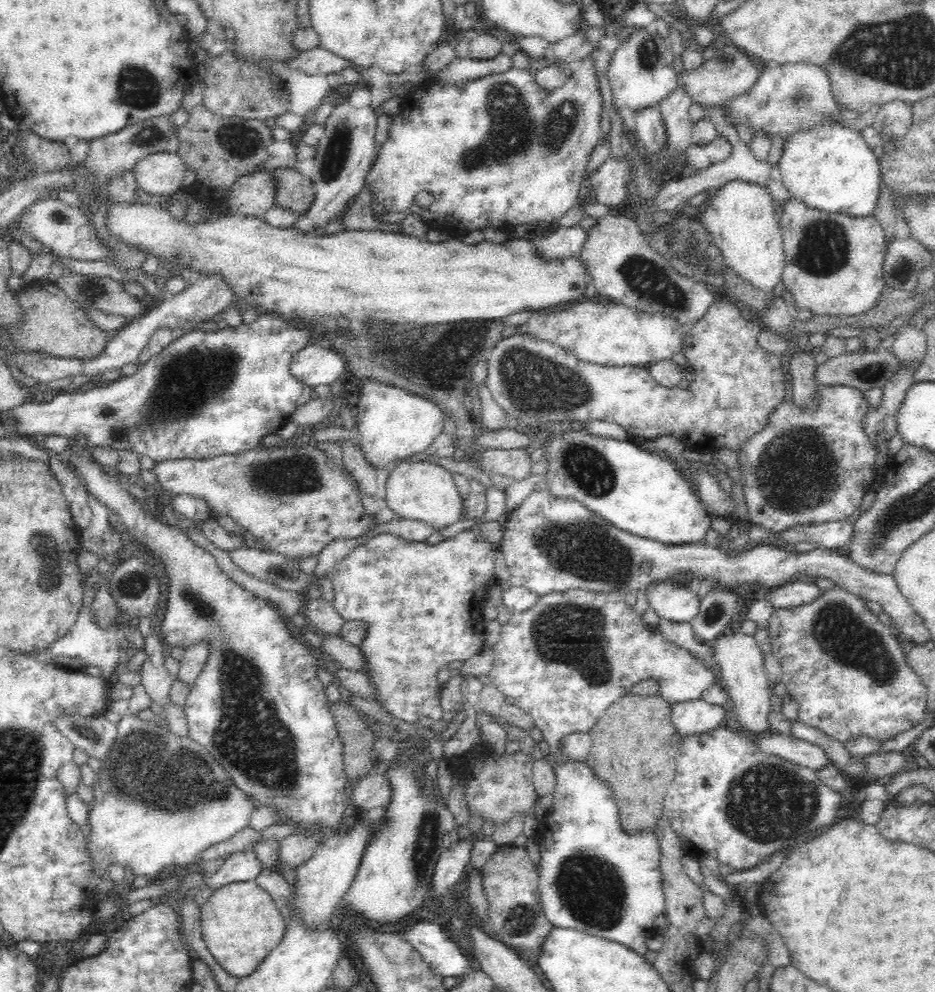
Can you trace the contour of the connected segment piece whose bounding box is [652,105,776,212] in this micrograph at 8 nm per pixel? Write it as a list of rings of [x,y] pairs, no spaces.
[[[708,105],[704,108],[704,111],[718,130],[718,134],[726,137],[732,143],[732,152],[726,160],[711,164],[706,168],[688,173],[682,177],[668,176],[666,182],[661,186],[658,196],[652,200],[656,209],[666,209],[666,211],[670,212],[680,209],[688,199],[698,193],[711,188],[720,188],[720,186],[732,182],[732,180],[743,180],[744,182],[759,184],[765,187],[768,184],[768,180],[776,174],[775,169],[772,169],[767,161],[760,162],[751,153],[749,145],[739,139],[736,127],[730,124],[726,117],[723,116],[723,108],[720,105]]]

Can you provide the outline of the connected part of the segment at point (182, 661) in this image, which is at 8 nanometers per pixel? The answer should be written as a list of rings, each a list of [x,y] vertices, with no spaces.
[[[202,639],[201,641],[192,643],[184,649],[183,656],[179,659],[179,674],[177,678],[186,681],[190,688],[193,688],[198,683],[198,676],[208,656],[210,656],[210,650],[212,645],[208,639]]]

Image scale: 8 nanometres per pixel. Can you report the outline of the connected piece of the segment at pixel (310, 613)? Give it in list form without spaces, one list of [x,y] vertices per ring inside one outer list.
[[[308,599],[303,607],[307,626],[323,634],[340,637],[345,620],[332,604],[324,599]]]

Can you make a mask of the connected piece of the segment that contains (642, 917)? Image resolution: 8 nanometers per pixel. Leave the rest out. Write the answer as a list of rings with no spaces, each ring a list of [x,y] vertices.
[[[547,750],[545,751],[546,758],[553,764],[553,767],[555,768],[555,776],[556,776],[556,783],[555,788],[553,792],[553,806],[551,808],[552,812],[546,816],[546,820],[544,820],[544,826],[540,826],[540,833],[536,833],[536,839],[540,847],[541,852],[541,858],[539,862],[539,866],[537,868],[539,876],[539,890],[540,890],[540,902],[543,906],[543,911],[546,916],[546,918],[550,919],[552,921],[553,926],[562,927],[562,928],[573,928],[574,930],[579,930],[588,934],[593,934],[597,937],[602,937],[605,939],[610,939],[611,941],[620,942],[626,946],[629,946],[632,950],[636,951],[638,954],[644,955],[646,951],[648,951],[648,946],[646,946],[646,938],[652,938],[656,934],[658,934],[657,928],[654,926],[654,920],[656,920],[656,917],[659,914],[663,914],[665,912],[665,894],[663,890],[662,885],[662,868],[660,868],[660,856],[662,856],[662,852],[660,851],[660,844],[658,843],[658,837],[656,837],[656,834],[654,833],[654,830],[650,829],[640,829],[639,831],[636,831],[635,833],[630,833],[630,831],[624,831],[624,827],[622,827],[622,823],[620,823],[619,819],[619,810],[617,809],[617,806],[615,804],[615,798],[613,797],[613,792],[610,787],[607,786],[607,783],[604,779],[600,779],[594,772],[593,768],[589,766],[587,763],[587,760],[567,760],[564,762],[563,766],[556,767],[554,765],[554,758],[552,756],[548,755]]]

